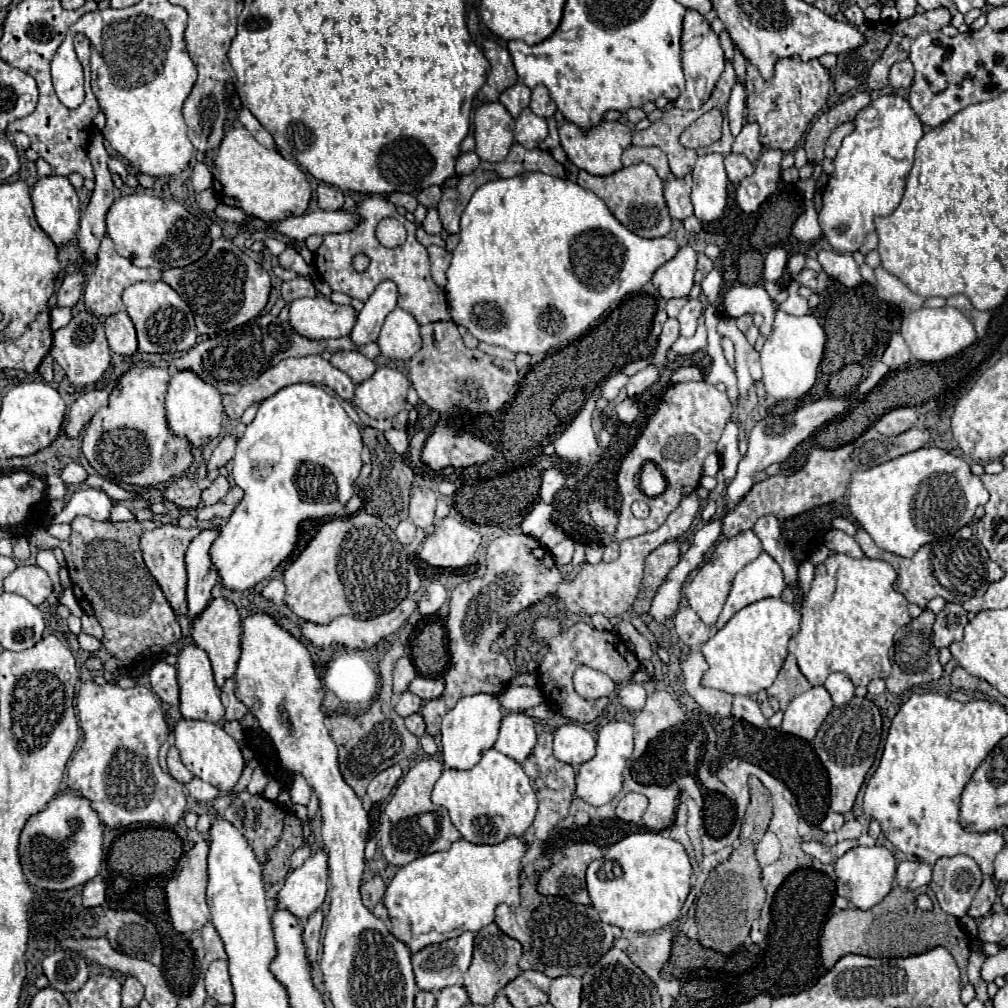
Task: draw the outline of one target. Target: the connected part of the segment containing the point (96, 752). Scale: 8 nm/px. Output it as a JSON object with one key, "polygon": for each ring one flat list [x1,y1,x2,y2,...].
{"polygon":[[86,681,78,691,78,717,84,731,84,743,68,763,68,787,88,797,104,825,112,829,132,824,172,827,178,823,186,813,188,801,182,785,158,765,158,751,168,737,160,699,146,687,122,689,112,683,96,685,94,681]]}

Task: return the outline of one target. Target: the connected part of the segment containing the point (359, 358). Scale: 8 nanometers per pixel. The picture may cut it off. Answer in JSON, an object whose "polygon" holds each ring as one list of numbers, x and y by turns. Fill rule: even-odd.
{"polygon":[[340,351,340,353,334,353,330,363,344,371,356,385,366,381,368,377,372,377,372,373,376,371,376,365,364,357,360,351]]}

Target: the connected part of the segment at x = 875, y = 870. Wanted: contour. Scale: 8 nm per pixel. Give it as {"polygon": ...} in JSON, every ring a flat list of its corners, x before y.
{"polygon":[[880,845,874,847,854,847,846,851,836,863,834,863,836,875,840,883,844,885,846,897,858,907,858,909,870,909,876,903,880,903,892,889,894,875,896,875,896,859,894,855]]}

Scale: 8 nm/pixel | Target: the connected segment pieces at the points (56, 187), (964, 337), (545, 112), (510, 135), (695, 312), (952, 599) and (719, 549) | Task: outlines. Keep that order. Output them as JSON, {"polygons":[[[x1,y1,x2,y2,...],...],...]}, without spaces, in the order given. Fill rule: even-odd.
{"polygons":[[[50,175,38,179,32,191,32,203,38,225,56,245,66,245,76,239,80,199,66,177]],[[922,307,918,311,912,311,904,315,902,319,902,329,900,329,904,341,908,343,914,359,924,361,924,363,934,363,934,361,944,361,962,349,970,347,976,341,976,331,968,317,960,313,958,309,952,307,942,307,942,309,928,309]],[[542,85,534,87,534,91,532,91,532,101,530,101,530,109,532,109,532,113,536,113,538,117,546,117,546,119,556,113,556,105,554,105,554,101,550,99,546,87,542,87]],[[502,103,480,105,474,113,476,153,482,161,502,161,514,141,514,119]],[[692,299,692,301,688,301,688,305,684,305,684,309,678,315,680,335,690,337,690,335,696,333,696,321,698,321,702,309,704,309,704,305,702,305,700,299]],[[962,527,950,539,934,541,934,543,928,543,928,545,920,547,918,553,912,559,904,559,904,557,898,557,894,553,882,551,880,547,876,547,872,537,864,529,858,529,854,539,856,539,856,543,862,547,862,551,868,557,884,559,884,561,888,561,896,569,896,573,898,573,896,589,910,603,916,603,922,609,934,597,944,597,948,603,964,603,966,599,970,599,974,595,984,595,990,583,994,583,994,581,1004,577,1004,571,994,561,990,561,984,545,972,533,970,527]],[[744,531,732,539,722,539,716,543,714,551,710,553,710,559,698,569,698,573,694,575,694,579,684,587,684,595,690,603,690,607,698,613,698,617,708,625,716,625,718,621,718,615,726,603,726,597,728,597,728,591,732,587,732,581,734,581,734,575,744,567,748,565,750,561,754,561,758,555,762,553,762,543,760,539,756,537,754,531]]]}

